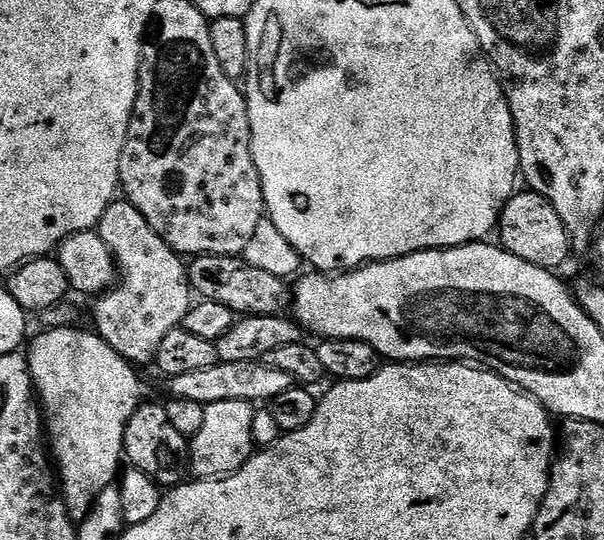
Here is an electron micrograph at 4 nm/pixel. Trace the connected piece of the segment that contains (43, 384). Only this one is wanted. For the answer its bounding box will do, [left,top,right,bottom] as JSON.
[27,326,143,520]

